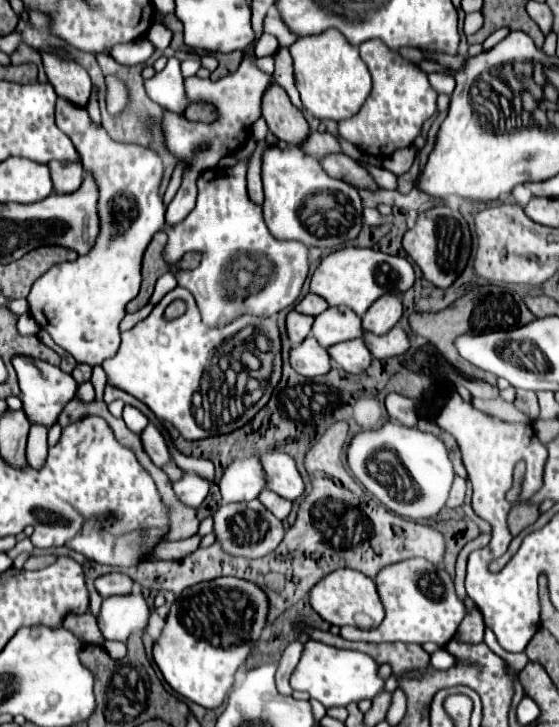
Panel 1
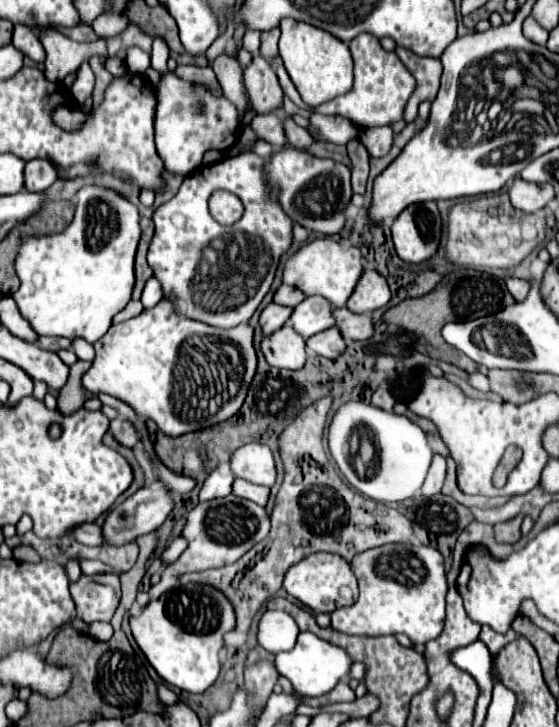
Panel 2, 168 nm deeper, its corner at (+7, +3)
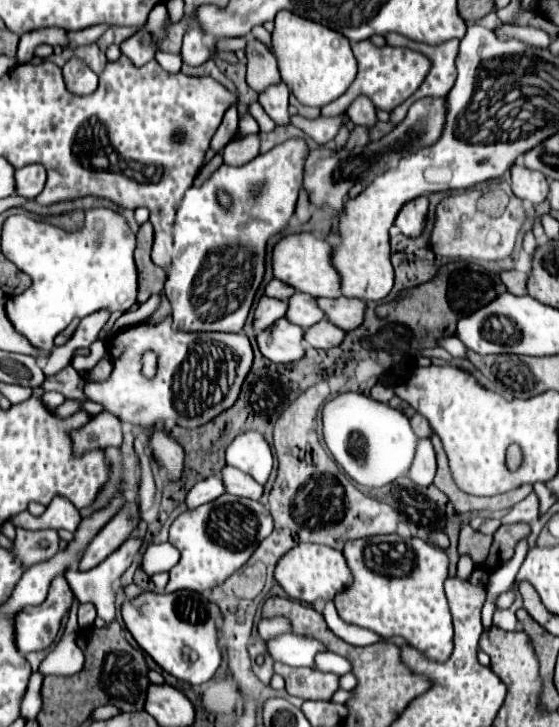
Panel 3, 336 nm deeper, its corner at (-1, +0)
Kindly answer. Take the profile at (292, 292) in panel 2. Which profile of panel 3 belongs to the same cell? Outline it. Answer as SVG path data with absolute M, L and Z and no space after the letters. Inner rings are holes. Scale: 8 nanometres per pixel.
M272 279L268 283L268 287L266 287L266 295L274 297L274 299L280 299L280 301L290 299L290 295L294 295L294 293L296 293L294 287L290 287L290 285L286 285L286 283L278 281L278 279Z

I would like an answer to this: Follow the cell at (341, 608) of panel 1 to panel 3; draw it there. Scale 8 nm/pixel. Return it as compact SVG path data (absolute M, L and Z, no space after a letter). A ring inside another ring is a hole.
M300 543L292 551L288 551L278 561L274 577L292 599L304 603L314 603L318 599L332 601L334 595L338 595L352 583L352 575L342 551L336 551L326 545L312 545L312 543Z

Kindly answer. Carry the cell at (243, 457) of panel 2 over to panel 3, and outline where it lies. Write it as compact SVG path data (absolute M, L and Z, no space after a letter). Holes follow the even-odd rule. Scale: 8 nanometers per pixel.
M248 431L244 435L238 435L226 449L226 463L230 467L236 467L248 475L252 475L260 485L266 485L272 467L274 457L268 441L256 433Z

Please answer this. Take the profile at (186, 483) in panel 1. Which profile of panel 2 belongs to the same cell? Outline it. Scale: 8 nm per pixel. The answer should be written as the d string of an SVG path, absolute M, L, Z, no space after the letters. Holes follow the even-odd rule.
M154 482L154 484L146 486L146 488L136 490L130 498L126 498L122 504L114 506L106 514L106 520L102 524L104 546L122 546L122 544L128 544L132 540L136 540L142 534L154 532L168 518L168 514L172 512L172 508L174 508L172 494L160 482Z

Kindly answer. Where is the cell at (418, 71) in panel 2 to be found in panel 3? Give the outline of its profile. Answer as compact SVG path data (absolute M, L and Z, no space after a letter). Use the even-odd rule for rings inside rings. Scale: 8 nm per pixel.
M390 33L390 35L386 35L386 41L392 47L406 47L406 49L418 51L418 53L426 55L430 59L430 63L432 63L430 73L424 79L424 83L418 87L418 91L390 113L390 121L394 125L398 125L406 117L406 111L410 109L410 105L416 103L418 99L424 99L424 97L446 97L448 95L448 91L452 89L452 85L456 81L454 59L458 55L458 39L442 43L438 47L428 47L424 43L414 43L414 41L410 41L410 39L402 37L402 35Z

